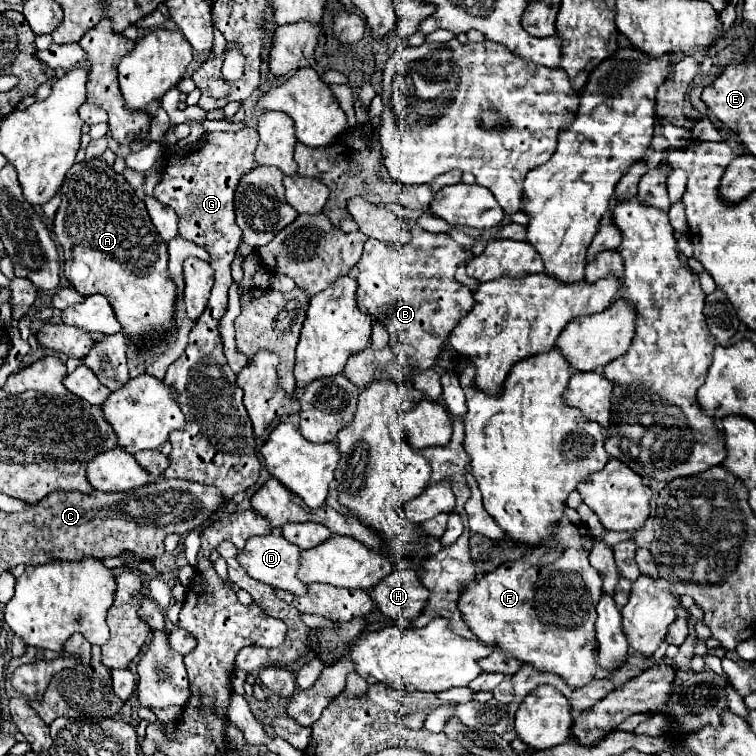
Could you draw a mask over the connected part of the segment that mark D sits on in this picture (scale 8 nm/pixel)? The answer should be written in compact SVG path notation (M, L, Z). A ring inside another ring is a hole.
M265 534L265 536L253 536L247 540L245 548L237 554L237 562L243 566L243 570L251 576L257 578L263 584L269 584L273 588L281 588L287 590L291 594L305 594L307 586L301 584L301 580L297 580L297 562L299 562L299 546L293 546L291 542L285 542L285 538L281 534Z

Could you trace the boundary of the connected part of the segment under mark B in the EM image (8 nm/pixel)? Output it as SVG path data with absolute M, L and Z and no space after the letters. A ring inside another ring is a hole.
M407 222L407 228L411 232L411 242L407 246L391 246L377 242L369 238L365 242L363 256L357 264L357 308L361 312L367 312L371 318L383 324L391 336L391 348L397 356L403 356L409 360L412 368L425 370L434 365L449 332L453 326L473 308L473 292L467 286L461 286L453 274L461 262L467 260L465 250L447 234L429 234L423 228L419 228L415 222Z

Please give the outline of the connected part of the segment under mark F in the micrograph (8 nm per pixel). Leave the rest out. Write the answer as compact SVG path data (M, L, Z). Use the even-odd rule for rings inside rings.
M567 516L559 522L557 538L567 546L561 558L549 566L539 566L539 550L525 554L519 560L499 566L495 572L485 574L481 580L473 582L459 598L459 612L471 632L487 646L499 646L501 650L515 656L519 662L537 668L539 672L559 674L569 686L581 688L595 678L597 672L597 638L595 638L595 606L601 598L601 578L597 570L589 564L589 552L593 548L593 538L585 526L573 524Z

